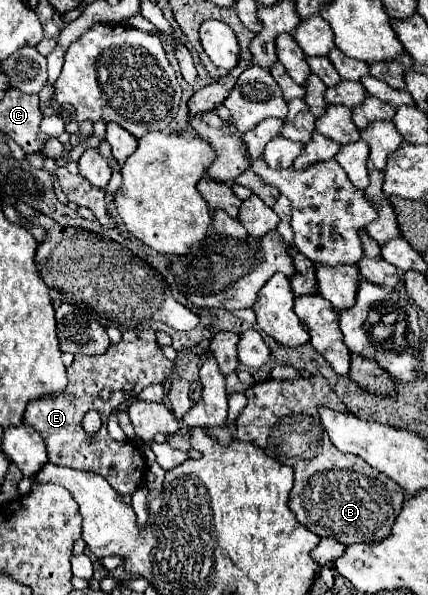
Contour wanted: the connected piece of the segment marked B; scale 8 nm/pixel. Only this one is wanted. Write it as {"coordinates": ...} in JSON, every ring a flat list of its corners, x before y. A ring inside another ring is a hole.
{"coordinates":[[312,375,308,379,296,379,296,381,268,379,262,383,254,383,244,393,248,397,248,405,236,419,236,437,260,445,266,451,266,455,294,469,294,489,290,491,290,509,296,515,298,523,302,523,318,537,334,537,342,545,378,543,386,539,404,503,402,489,386,475,374,471,360,457,342,453,330,443,328,435,322,431,318,407,330,407,338,411,348,411,348,409,338,399,338,395,330,389,328,381,320,375]]}

